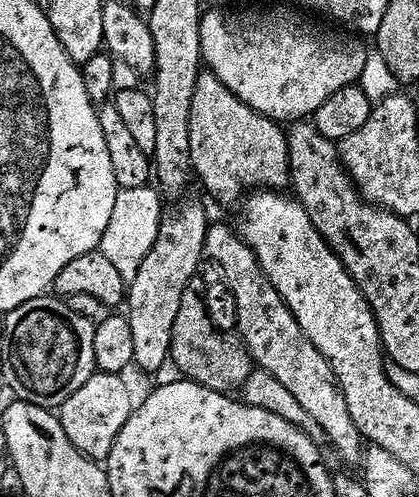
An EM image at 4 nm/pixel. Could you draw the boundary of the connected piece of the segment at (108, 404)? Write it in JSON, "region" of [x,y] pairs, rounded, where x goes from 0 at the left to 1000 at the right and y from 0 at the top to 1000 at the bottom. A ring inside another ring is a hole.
{"region":[[[232,751],[141,821],[143,853],[148,863],[158,863],[158,879],[177,887],[177,895],[208,924],[255,928],[282,887],[282,871],[291,871],[301,847],[310,847],[320,809],[296,767],[284,755]]]}

